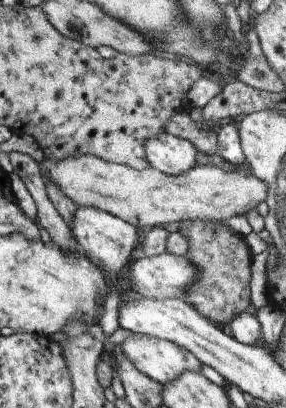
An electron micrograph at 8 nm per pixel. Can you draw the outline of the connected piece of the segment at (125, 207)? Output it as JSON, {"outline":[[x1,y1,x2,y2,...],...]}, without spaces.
{"outline":[[92,155,62,161,43,159,38,165,41,178,54,183,75,205,104,211,139,230,184,220,224,222,236,215,245,216,265,201,268,189,264,181,252,175,214,165,194,165,179,175,167,175,150,167,136,171]]}

